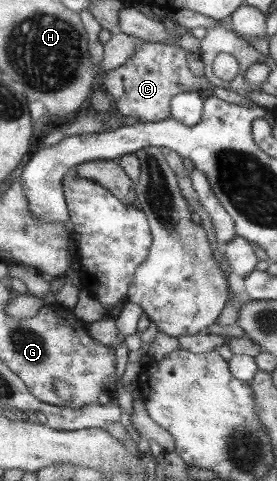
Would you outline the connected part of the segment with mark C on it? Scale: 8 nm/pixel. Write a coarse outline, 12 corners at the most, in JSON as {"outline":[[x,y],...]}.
{"outline":[[143,43],[100,89],[141,123],[176,95],[213,90],[175,44]]}

